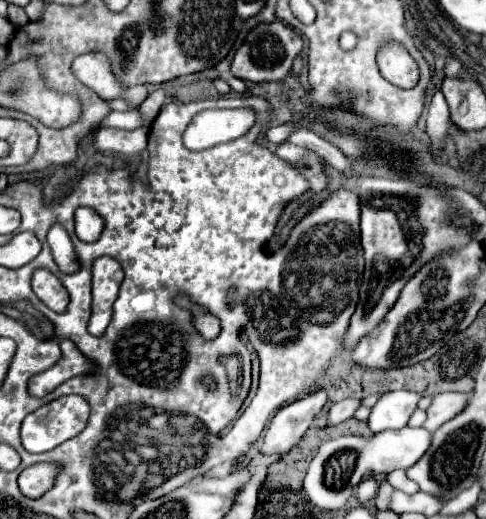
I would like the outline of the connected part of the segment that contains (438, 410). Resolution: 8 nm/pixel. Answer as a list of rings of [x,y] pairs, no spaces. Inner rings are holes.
[[[459,392],[437,394],[427,410],[427,420],[423,428],[429,432],[435,432],[435,428],[451,420],[451,416],[459,414],[463,410],[463,404],[467,404],[467,394],[459,394]]]

